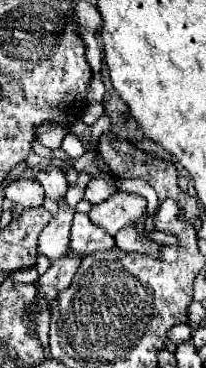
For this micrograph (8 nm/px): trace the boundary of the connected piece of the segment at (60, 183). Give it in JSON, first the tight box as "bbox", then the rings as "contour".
{"bbox":[35,166,69,214],"contour":[[[49,166],[49,168],[41,170],[41,172],[37,172],[35,180],[37,180],[37,182],[43,186],[43,190],[45,190],[43,208],[47,208],[51,214],[55,214],[59,200],[65,196],[65,192],[67,192],[67,188],[69,188],[63,170],[57,168],[57,166]]]}

